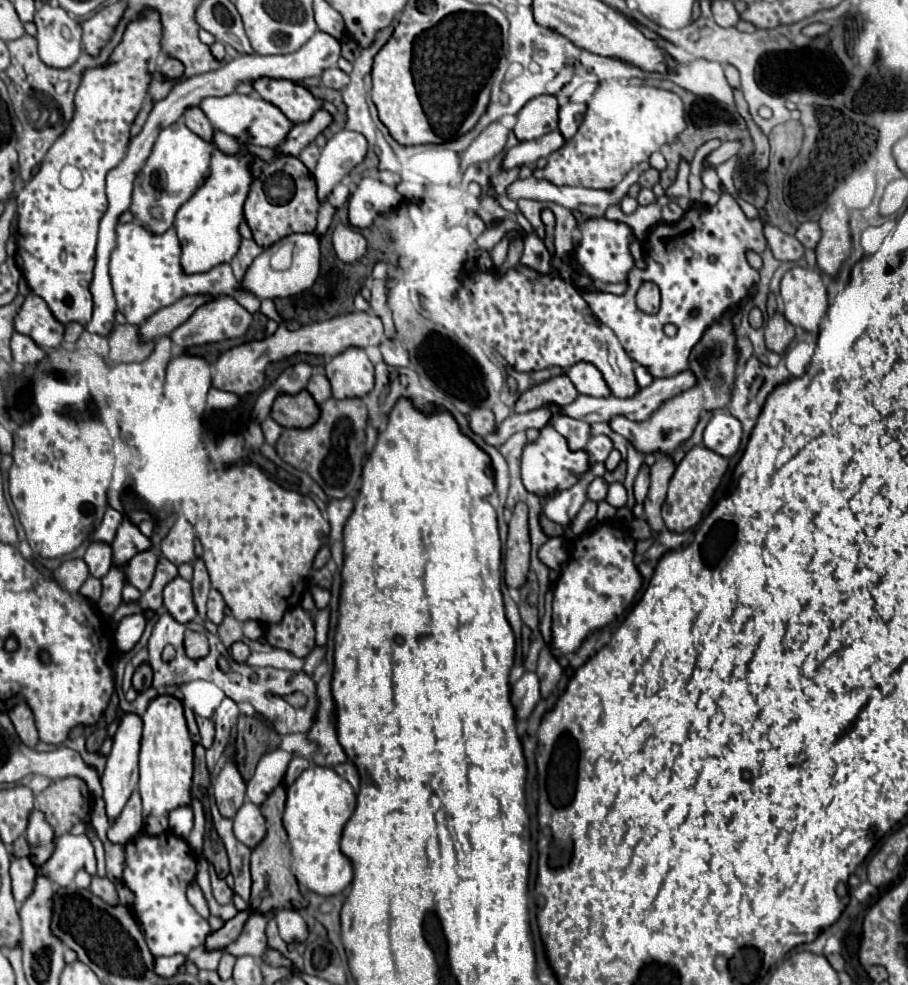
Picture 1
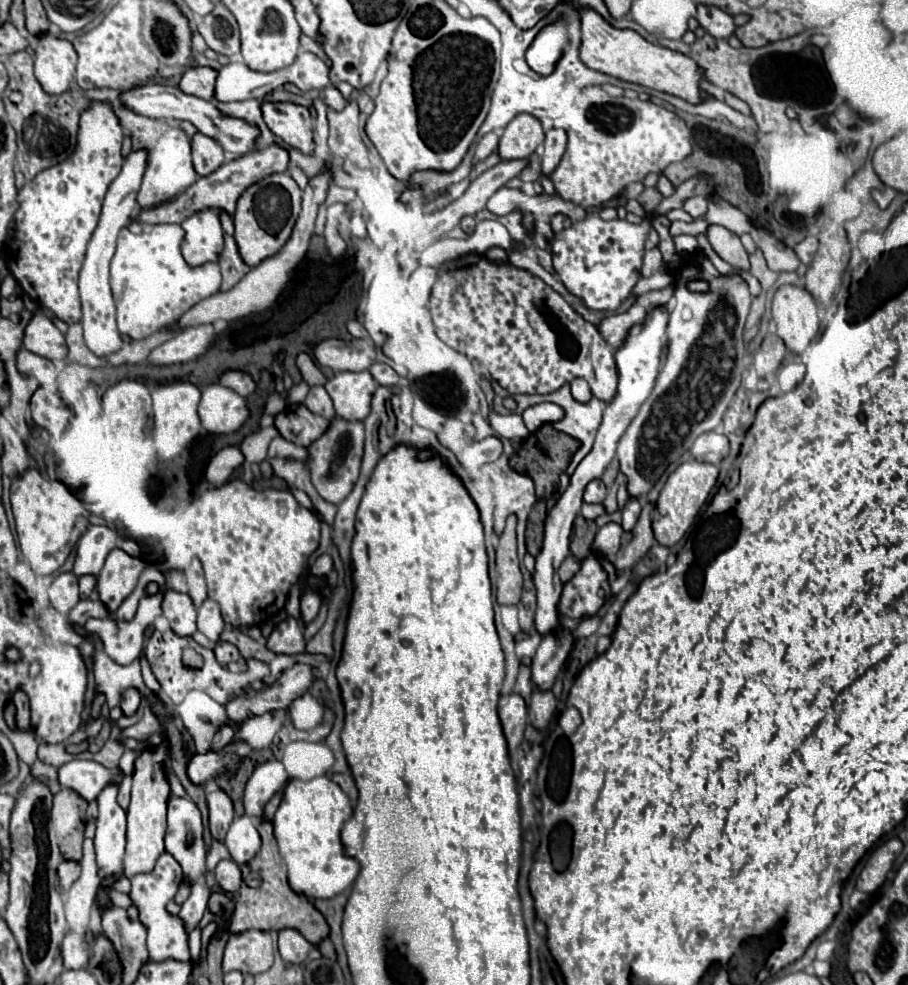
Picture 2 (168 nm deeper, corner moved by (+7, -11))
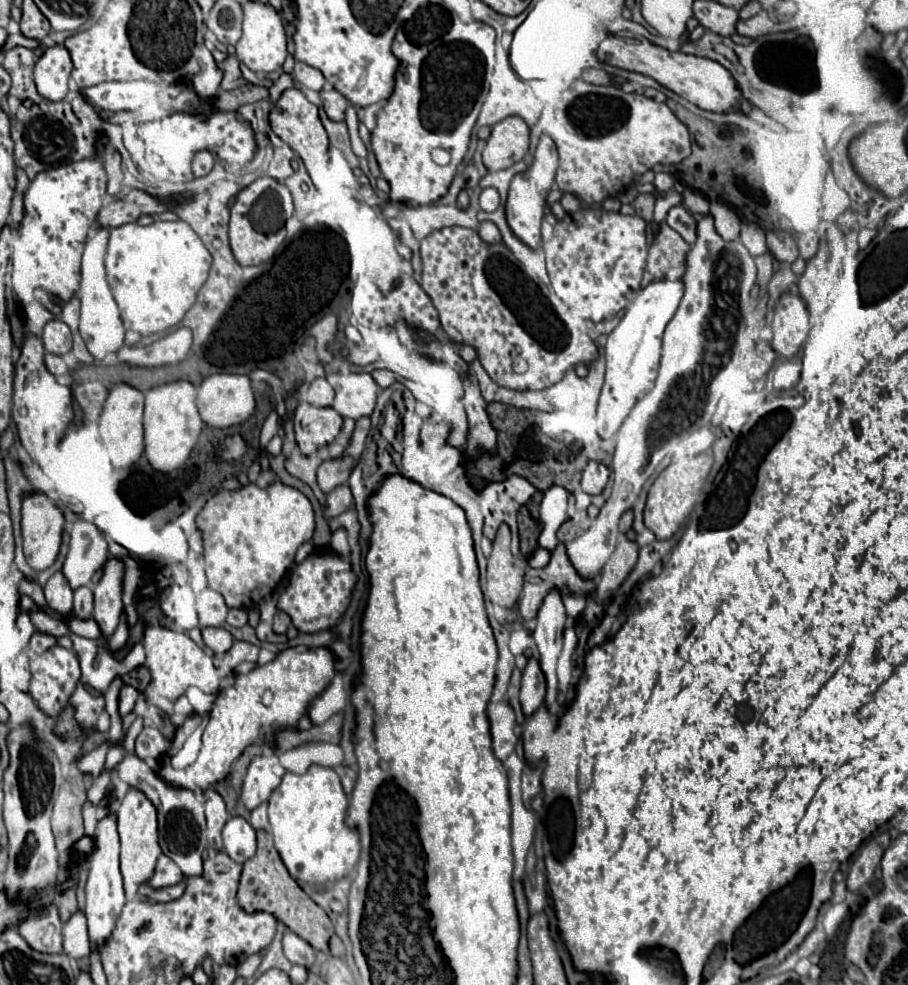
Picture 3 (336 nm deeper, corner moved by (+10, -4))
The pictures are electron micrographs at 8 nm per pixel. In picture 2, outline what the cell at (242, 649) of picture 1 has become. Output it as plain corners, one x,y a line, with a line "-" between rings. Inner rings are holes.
218,642
216,648
214,648
214,654
216,654
216,660
222,664
222,666
228,666
230,662
238,660
240,654
238,654
238,648
228,644
228,642

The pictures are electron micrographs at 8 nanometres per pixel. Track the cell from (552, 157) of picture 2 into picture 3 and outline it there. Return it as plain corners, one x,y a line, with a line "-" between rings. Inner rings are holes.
543,135
537,149
535,149
535,157
533,157
531,167
527,167
527,171
515,175
511,181
511,187
509,187
509,195
507,195
507,203
505,203
507,225
511,227
513,235
519,241
523,241
529,249
537,249
541,245
541,221
551,211
547,205
547,195
549,195
553,181
555,181
557,163
559,163
557,147
551,137

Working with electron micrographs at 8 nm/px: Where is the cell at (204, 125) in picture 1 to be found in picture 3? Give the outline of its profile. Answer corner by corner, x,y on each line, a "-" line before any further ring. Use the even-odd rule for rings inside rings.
199,151
193,157
193,175
195,177
205,177
215,165
215,157
209,151

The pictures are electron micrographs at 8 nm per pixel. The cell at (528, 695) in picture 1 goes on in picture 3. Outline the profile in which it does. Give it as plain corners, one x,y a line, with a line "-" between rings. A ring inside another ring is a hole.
489,701
487,707
487,719
491,725
491,749
493,755
501,761
505,761
509,757
509,753
515,749
517,745
517,737
513,733
515,729
515,713
511,711
509,703
503,701

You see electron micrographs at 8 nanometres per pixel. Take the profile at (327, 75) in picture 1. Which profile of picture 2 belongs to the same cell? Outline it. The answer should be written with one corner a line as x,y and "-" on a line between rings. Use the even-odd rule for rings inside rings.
326,86
324,90
320,90
320,100
334,110
342,110
346,106
346,100
336,86

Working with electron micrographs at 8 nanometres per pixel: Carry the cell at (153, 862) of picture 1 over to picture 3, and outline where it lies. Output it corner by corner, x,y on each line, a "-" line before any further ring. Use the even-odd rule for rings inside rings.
161,855
159,861
157,861
157,867
155,867
155,873
153,873
153,877
149,879
149,885
153,885
153,887
159,889
159,887
177,885
179,881
183,881
181,869
177,869
177,865
175,865
169,857

